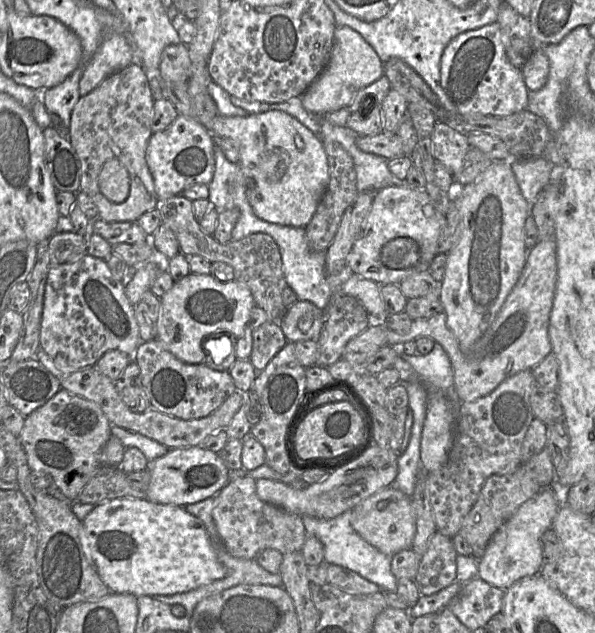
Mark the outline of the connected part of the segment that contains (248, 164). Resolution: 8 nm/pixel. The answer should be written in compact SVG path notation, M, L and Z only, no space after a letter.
M161 78L158 83L163 98L174 105L179 115L198 120L213 136L238 143L237 164L245 177L247 200L258 218L283 226L307 226L329 183L327 156L318 134L280 110L244 117L209 114L194 104L187 92L188 84L176 84Z

